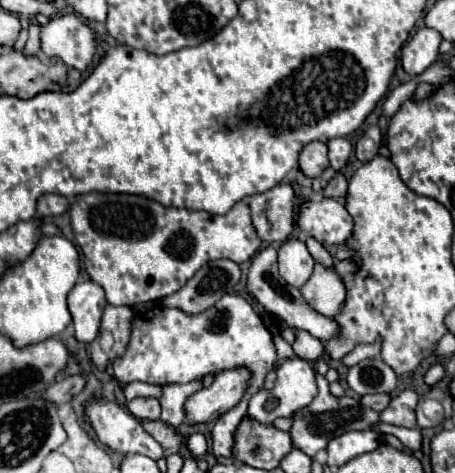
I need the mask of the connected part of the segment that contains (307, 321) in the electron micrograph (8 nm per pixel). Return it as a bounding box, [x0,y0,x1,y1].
[248,247,338,341]

